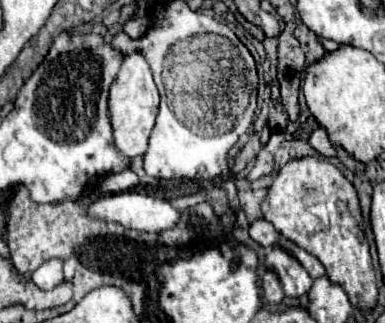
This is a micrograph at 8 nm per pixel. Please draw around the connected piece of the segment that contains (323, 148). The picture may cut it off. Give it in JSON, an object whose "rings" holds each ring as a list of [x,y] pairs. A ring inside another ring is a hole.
{"rings":[[[318,127],[318,129],[312,133],[312,137],[310,137],[310,145],[312,145],[318,153],[322,153],[322,155],[326,155],[326,157],[336,155],[336,147],[330,143],[328,133],[326,133],[322,127]],[[332,147],[334,147],[334,153],[332,153]]]}

